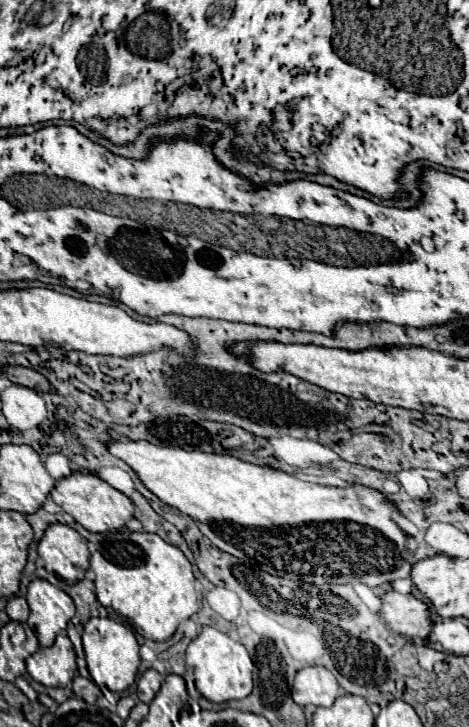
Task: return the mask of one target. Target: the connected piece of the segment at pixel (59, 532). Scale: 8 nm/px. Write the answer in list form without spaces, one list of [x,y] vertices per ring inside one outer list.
[[[62,523],[46,529],[38,545],[38,555],[46,571],[58,575],[66,583],[78,583],[90,567],[90,551],[82,535]]]

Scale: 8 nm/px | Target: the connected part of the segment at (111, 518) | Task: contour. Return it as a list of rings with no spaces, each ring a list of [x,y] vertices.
[[[74,471],[70,477],[58,479],[50,497],[56,505],[64,509],[64,513],[72,515],[76,523],[80,523],[84,529],[92,533],[106,533],[106,531],[120,529],[126,525],[126,521],[134,517],[134,503],[124,493],[116,491],[114,487],[110,487],[106,481],[102,481],[92,473]]]

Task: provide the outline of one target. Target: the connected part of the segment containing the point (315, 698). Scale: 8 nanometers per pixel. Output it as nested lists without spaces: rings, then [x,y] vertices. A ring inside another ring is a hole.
[[[302,667],[296,673],[292,699],[300,707],[304,705],[332,707],[338,695],[340,695],[338,681],[326,667]]]

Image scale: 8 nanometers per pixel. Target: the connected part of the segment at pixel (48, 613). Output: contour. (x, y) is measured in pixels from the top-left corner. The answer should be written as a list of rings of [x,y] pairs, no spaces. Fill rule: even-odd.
[[[34,579],[28,585],[26,601],[30,605],[30,617],[26,623],[34,629],[42,647],[52,645],[54,637],[66,629],[76,613],[74,601],[44,579]]]

